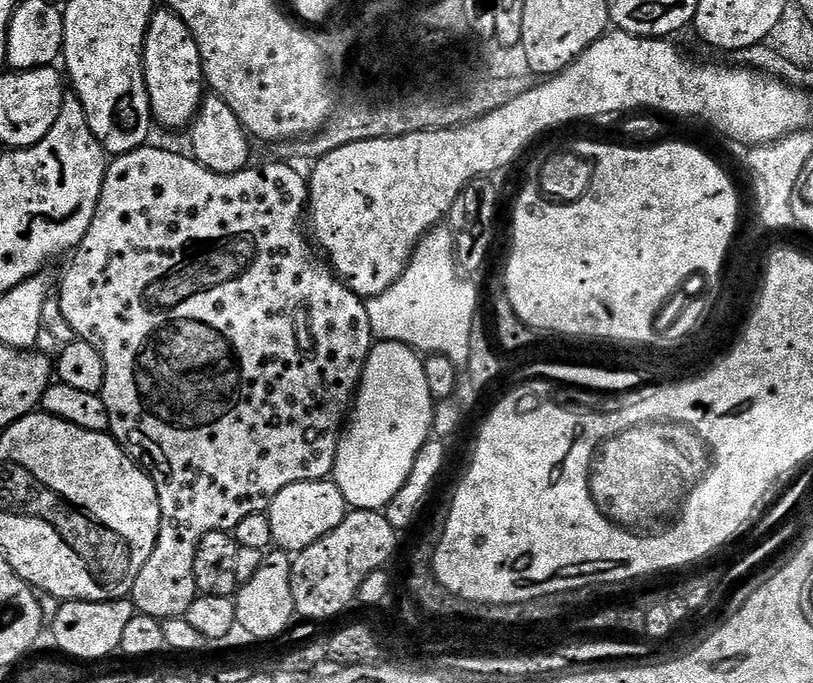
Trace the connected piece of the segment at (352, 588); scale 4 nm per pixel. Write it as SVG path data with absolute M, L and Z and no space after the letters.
M349 511L344 521L326 538L318 538L314 546L295 553L292 562L292 593L296 616L305 616L308 620L328 620L348 608L360 595L362 582L372 572L381 571L384 563L396 552L398 533L390 526L383 511Z

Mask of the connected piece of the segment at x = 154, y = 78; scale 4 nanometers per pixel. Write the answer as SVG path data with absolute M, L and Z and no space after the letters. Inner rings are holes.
M157 10L152 14L144 39L144 81L155 123L164 128L187 129L206 95L204 67L194 34L173 12Z

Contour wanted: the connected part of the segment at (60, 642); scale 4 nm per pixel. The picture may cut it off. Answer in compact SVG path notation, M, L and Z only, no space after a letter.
M131 599L90 602L89 600L70 600L59 605L56 617L52 620L52 636L59 651L76 662L84 660L104 660L119 649L122 633L132 616L137 615Z

